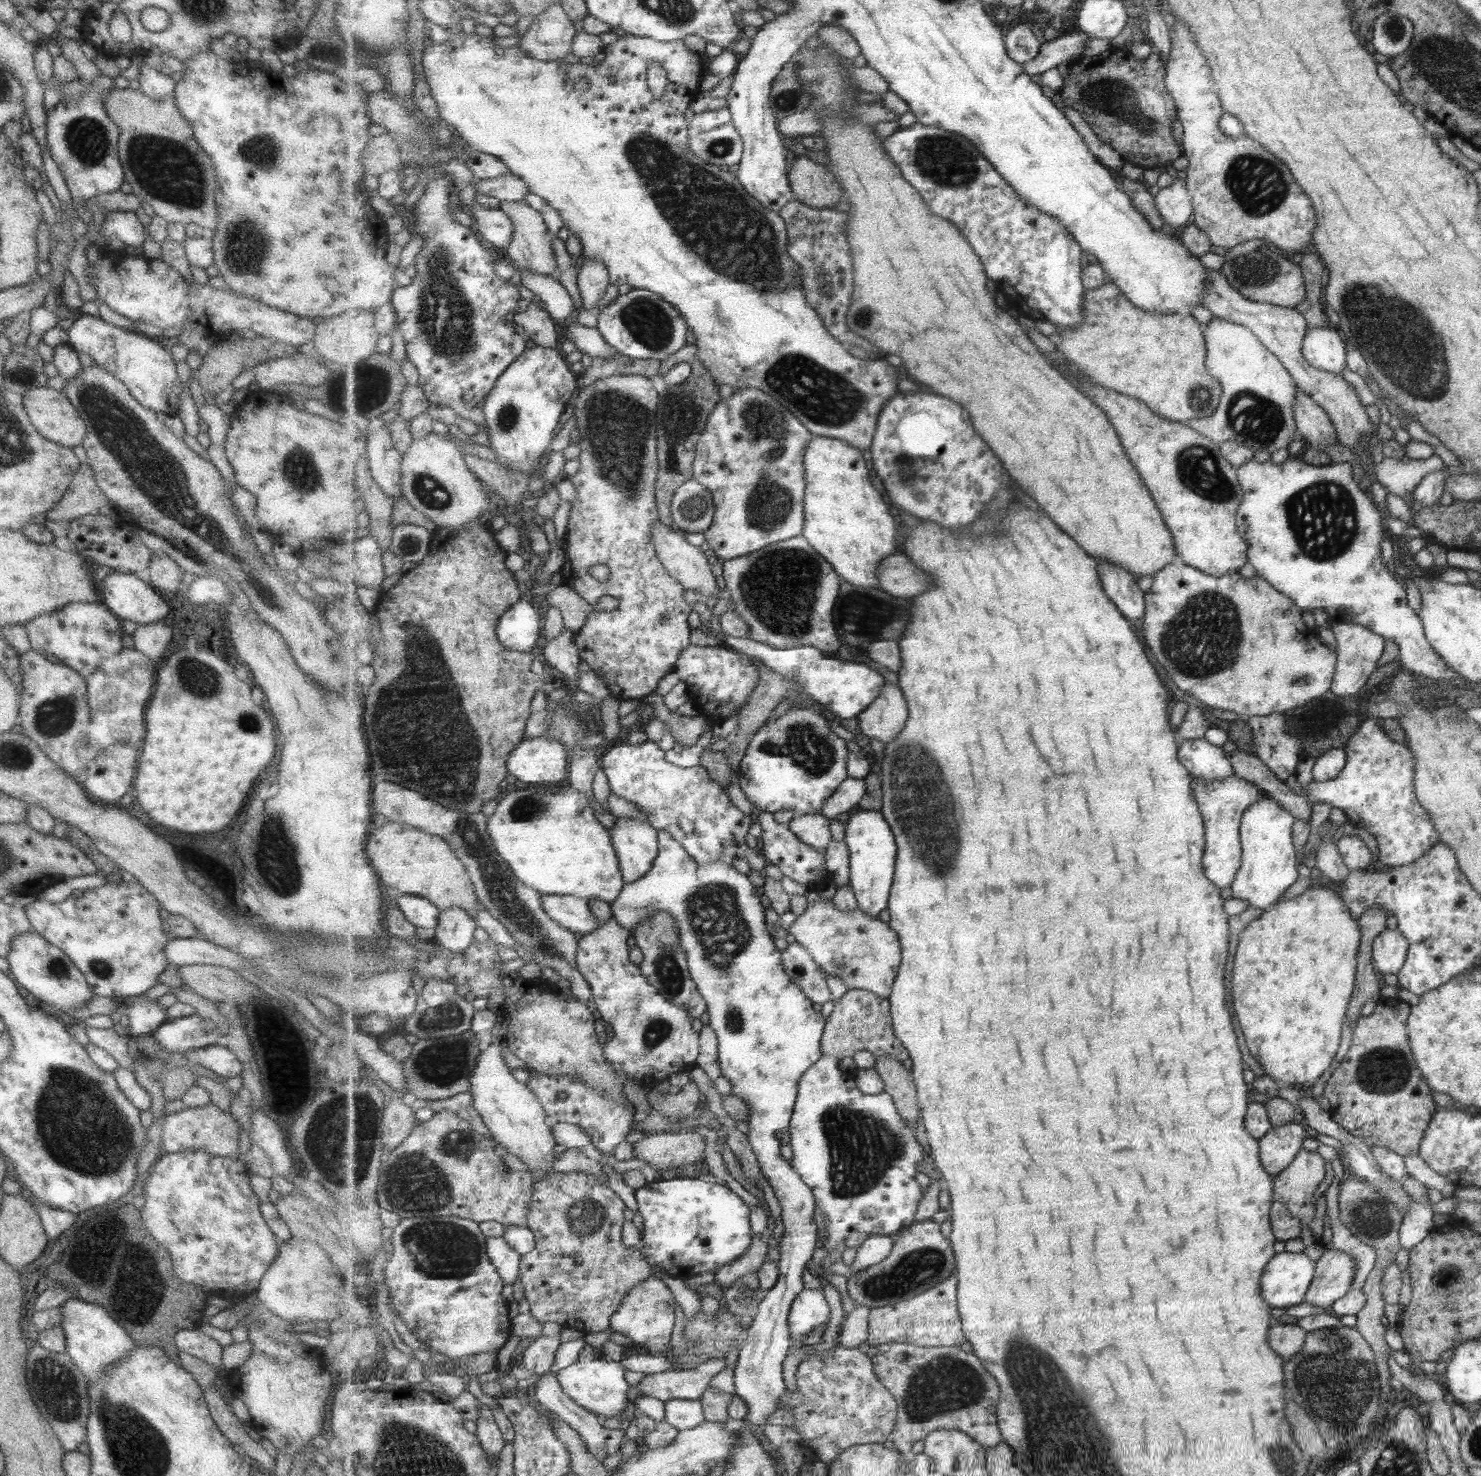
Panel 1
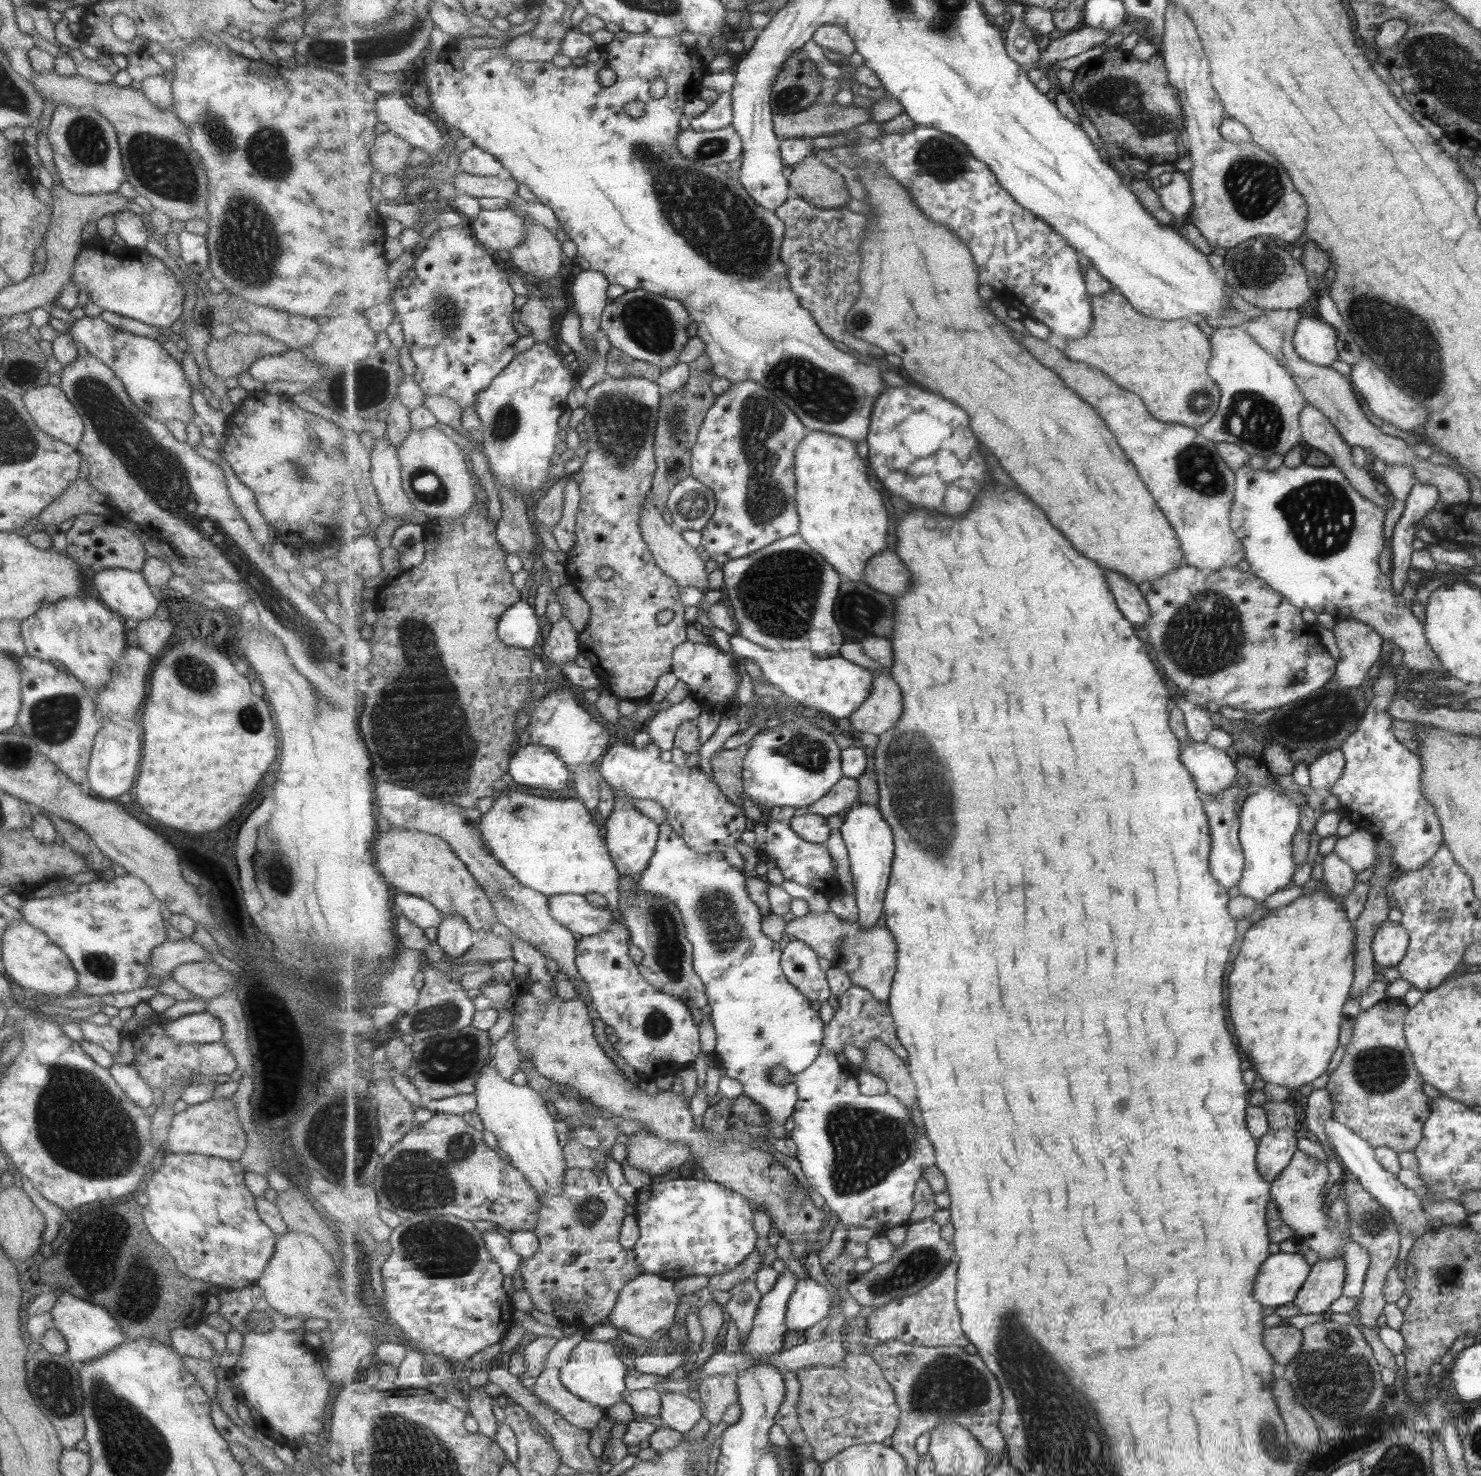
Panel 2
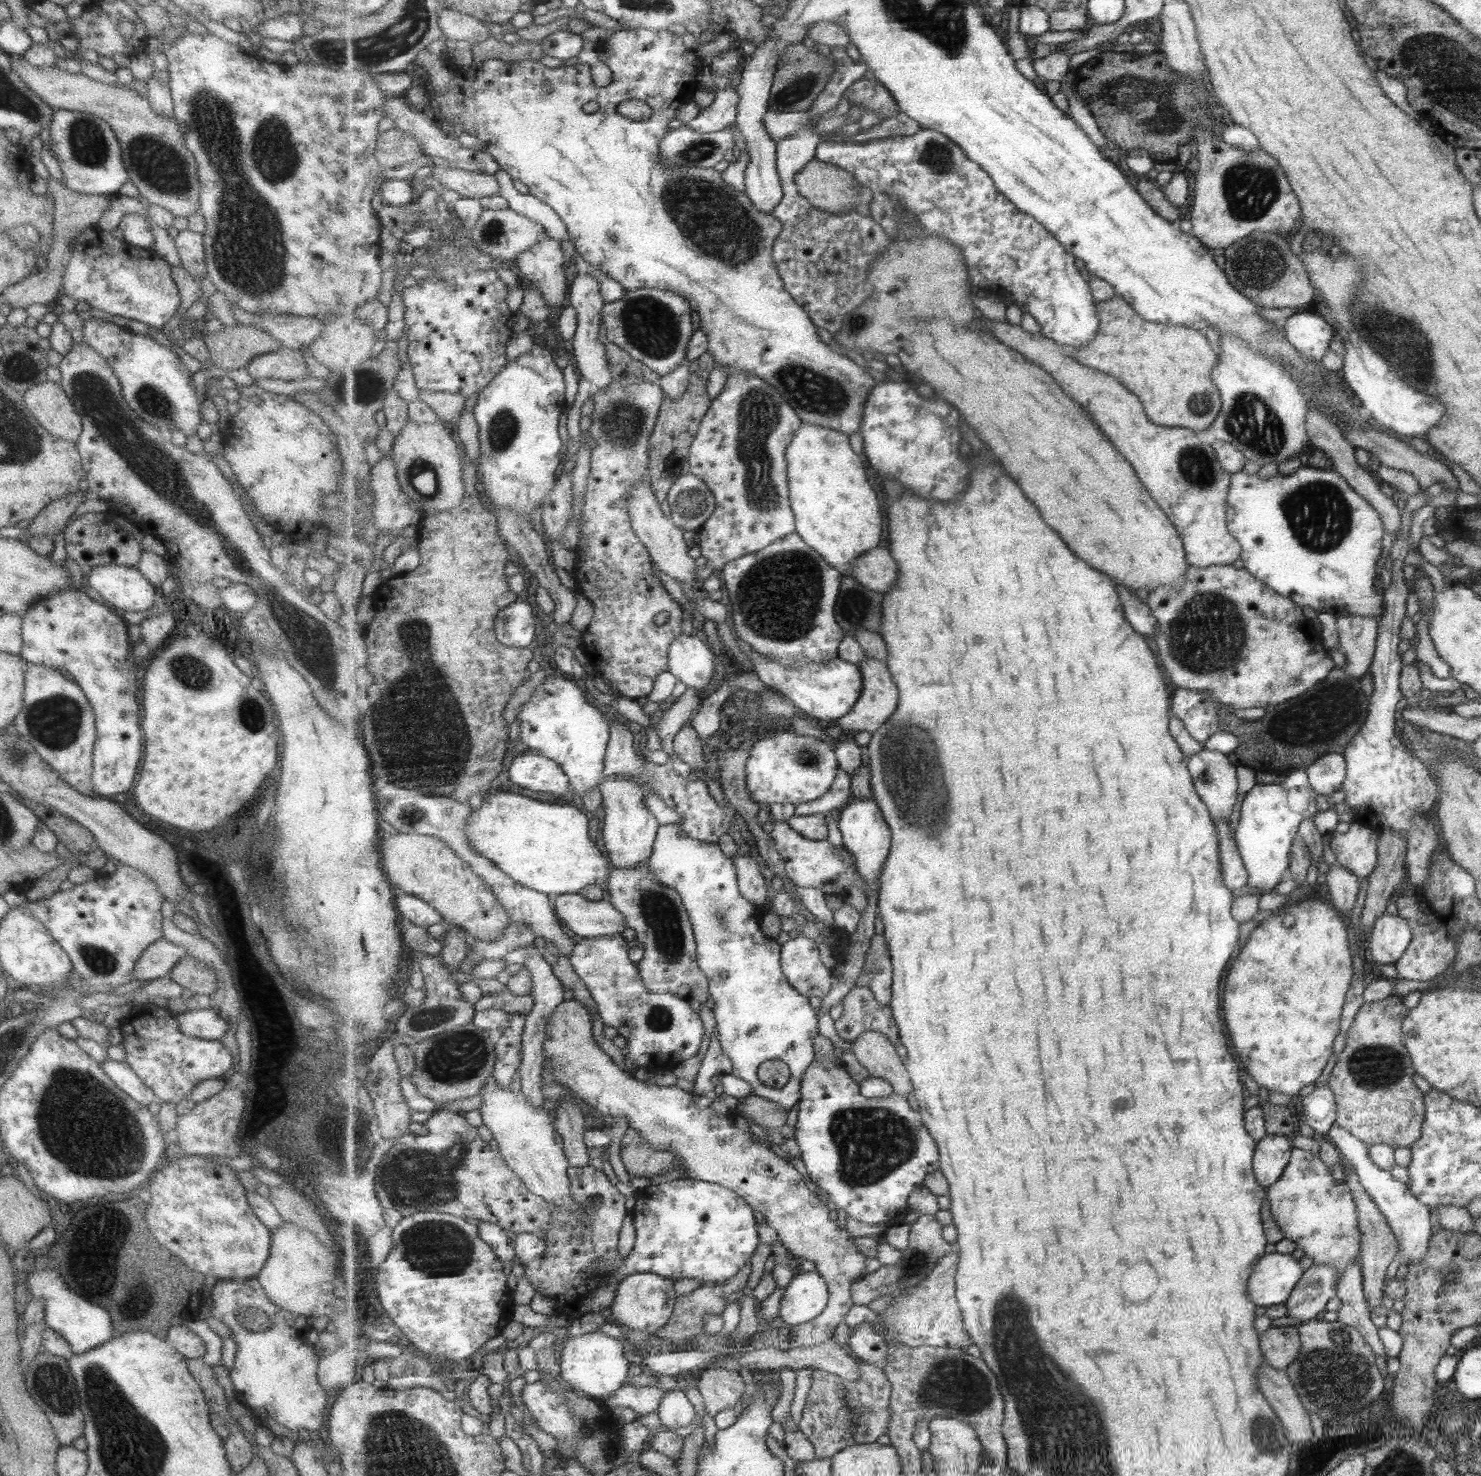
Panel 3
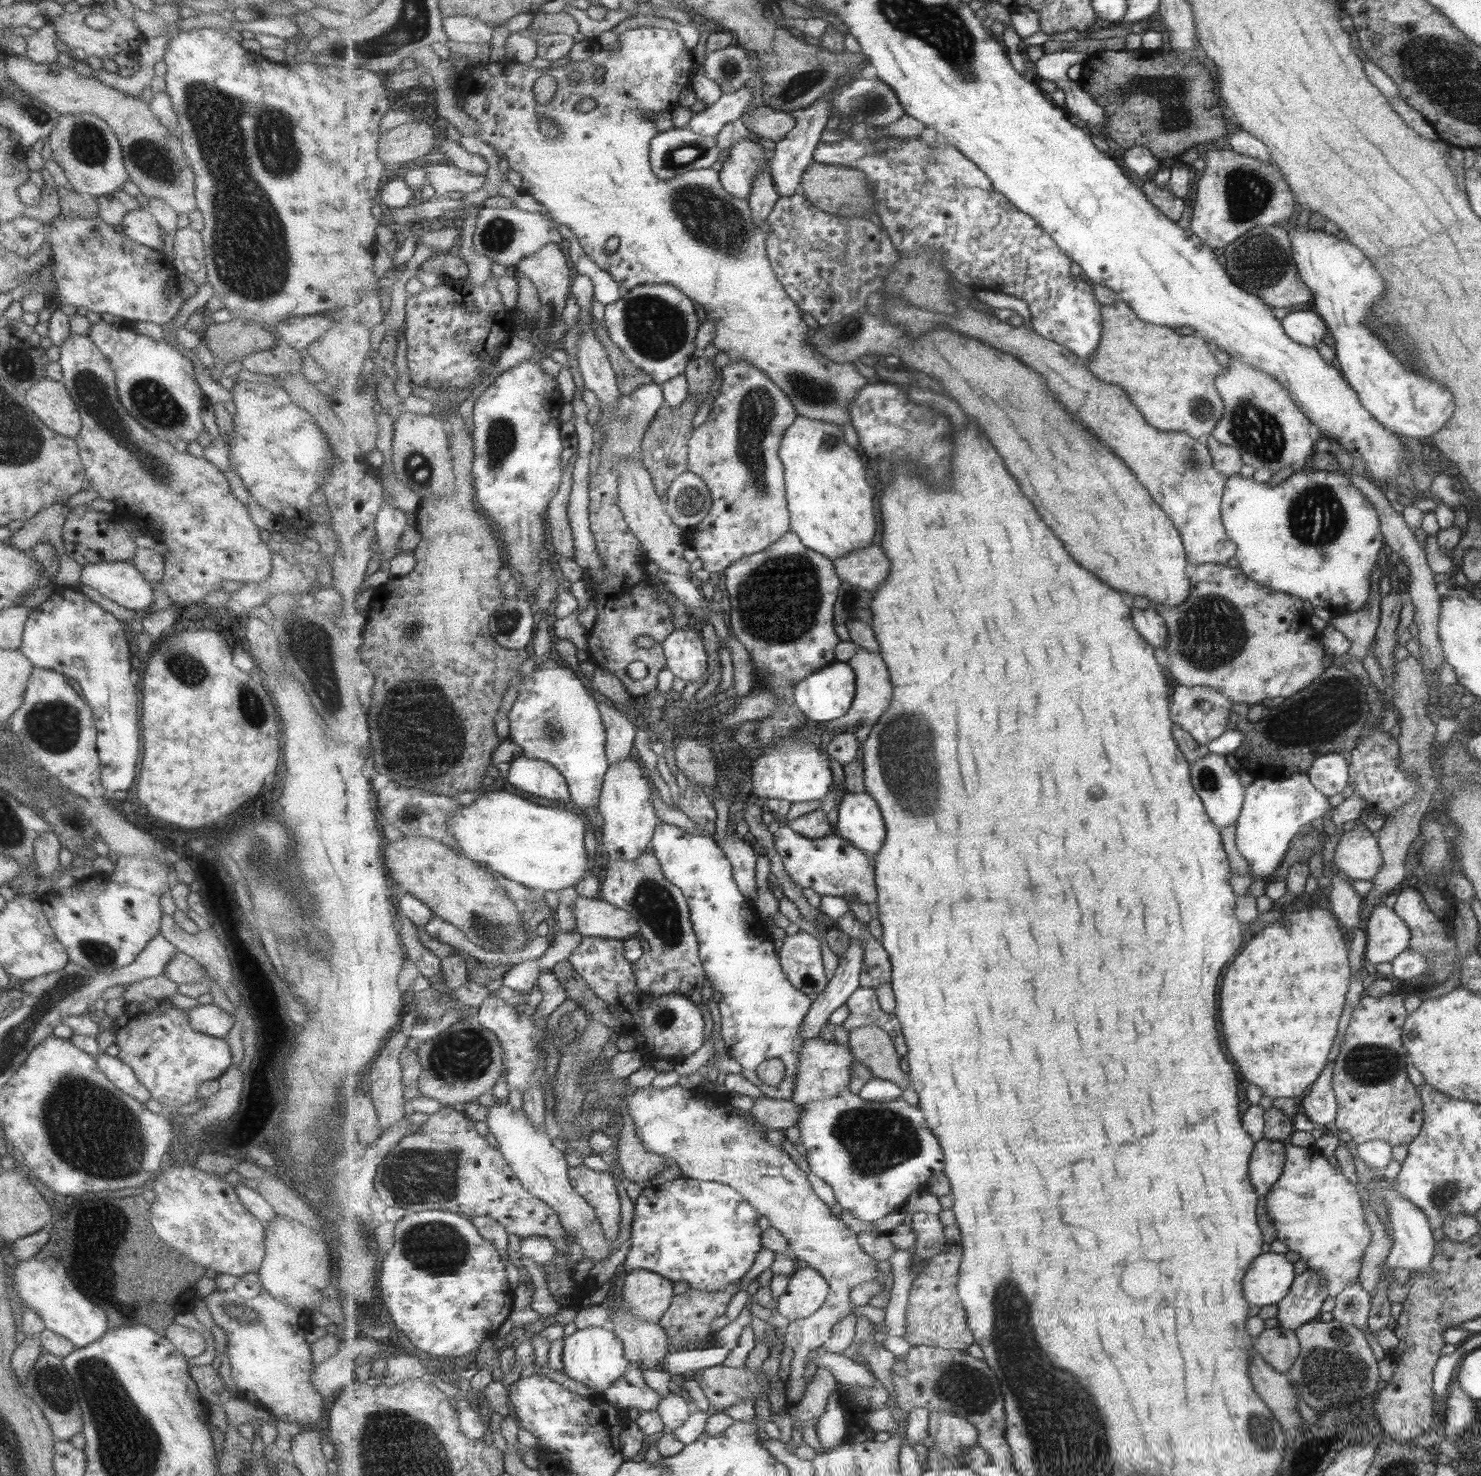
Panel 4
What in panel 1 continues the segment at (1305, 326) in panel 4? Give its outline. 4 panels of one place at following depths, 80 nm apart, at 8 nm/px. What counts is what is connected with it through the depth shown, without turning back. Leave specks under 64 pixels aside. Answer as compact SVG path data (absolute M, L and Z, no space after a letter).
M1306 326L1300 349L1309 365L1341 375L1345 366L1345 350L1341 338L1329 327Z

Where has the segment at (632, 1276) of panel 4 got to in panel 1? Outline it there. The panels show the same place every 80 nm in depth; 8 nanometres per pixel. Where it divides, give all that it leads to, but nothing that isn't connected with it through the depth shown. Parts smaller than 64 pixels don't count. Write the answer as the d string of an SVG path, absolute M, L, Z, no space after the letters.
M650 1276L625 1295L615 1315L612 1316L612 1329L628 1338L639 1346L647 1346L653 1355L669 1355L669 1342L675 1326L675 1295L673 1291L659 1278Z

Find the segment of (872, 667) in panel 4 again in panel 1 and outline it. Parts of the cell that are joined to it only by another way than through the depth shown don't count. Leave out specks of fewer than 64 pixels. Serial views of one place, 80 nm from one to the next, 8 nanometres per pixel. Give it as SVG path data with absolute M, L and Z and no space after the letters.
M885 683L877 700L856 716L860 732L887 744L905 728L909 716L906 696L899 685Z

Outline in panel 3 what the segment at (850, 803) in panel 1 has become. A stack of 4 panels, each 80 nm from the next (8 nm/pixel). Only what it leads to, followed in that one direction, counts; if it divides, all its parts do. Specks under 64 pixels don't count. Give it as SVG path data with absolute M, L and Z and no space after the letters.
M840 768L837 778L833 786L827 794L821 796L820 799L812 800L811 803L803 803L796 806L795 816L809 816L816 814L824 814L829 810L835 810L839 806L846 807L852 796L852 780L851 775Z

